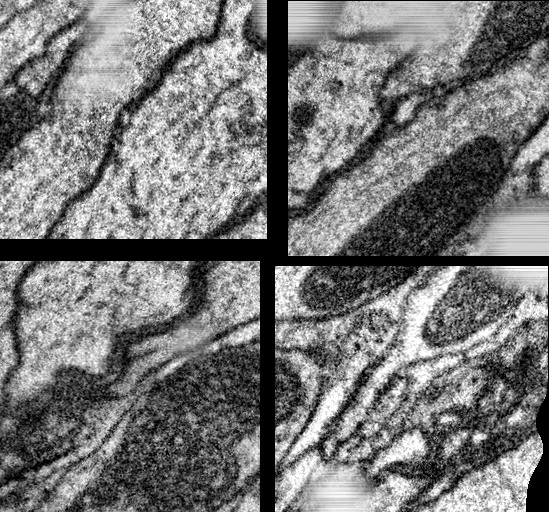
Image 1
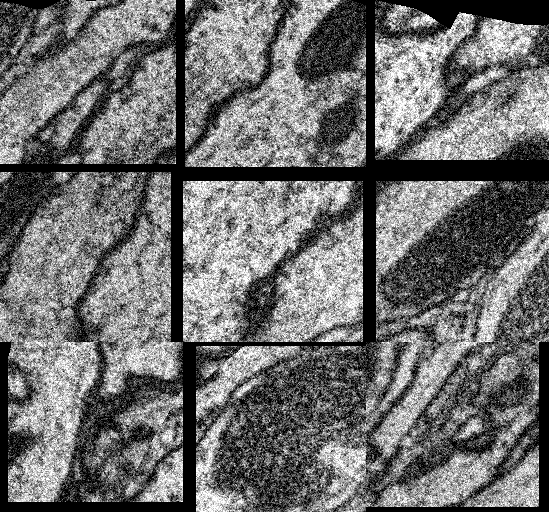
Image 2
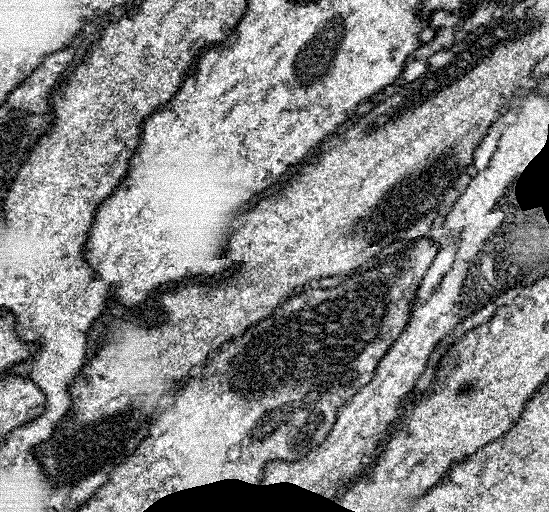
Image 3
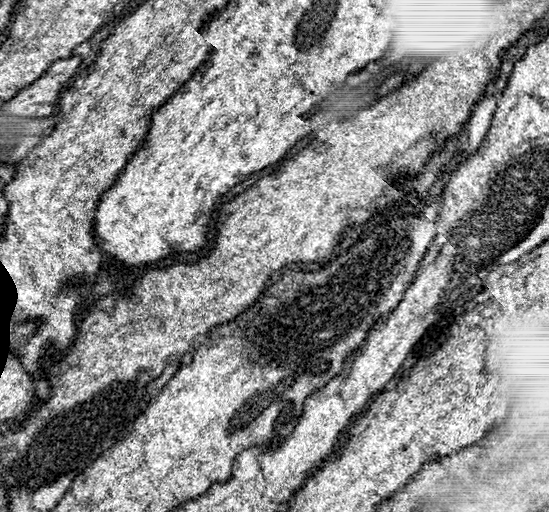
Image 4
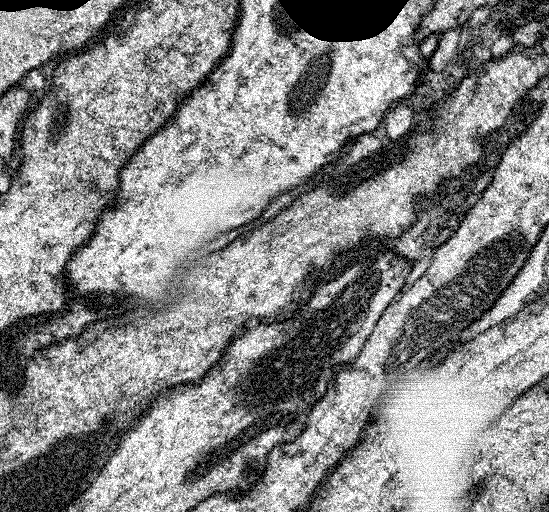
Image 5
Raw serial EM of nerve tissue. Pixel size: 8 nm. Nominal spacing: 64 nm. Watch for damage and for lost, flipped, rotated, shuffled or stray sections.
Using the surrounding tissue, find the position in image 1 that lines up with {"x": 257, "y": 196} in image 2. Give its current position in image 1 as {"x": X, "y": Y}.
{"x": 211, "y": 144}

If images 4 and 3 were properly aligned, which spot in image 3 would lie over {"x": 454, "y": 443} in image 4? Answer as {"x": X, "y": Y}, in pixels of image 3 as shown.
{"x": 478, "y": 440}

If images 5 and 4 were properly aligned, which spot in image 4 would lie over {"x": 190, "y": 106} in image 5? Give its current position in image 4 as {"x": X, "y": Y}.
{"x": 216, "y": 29}

